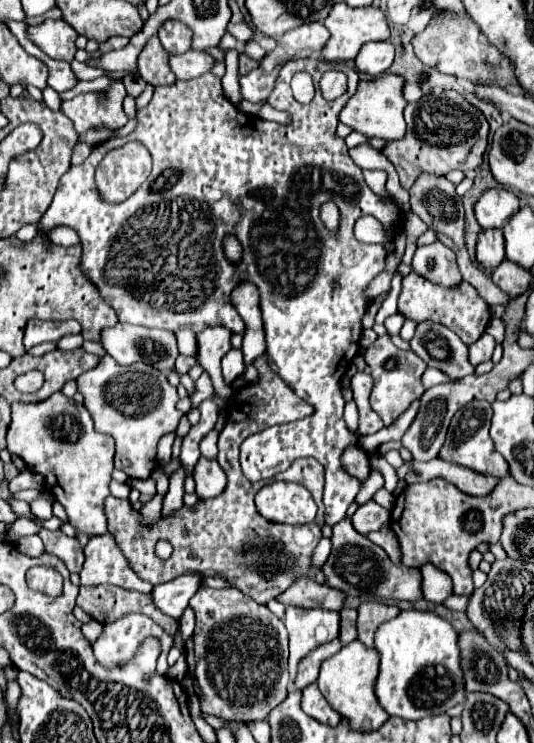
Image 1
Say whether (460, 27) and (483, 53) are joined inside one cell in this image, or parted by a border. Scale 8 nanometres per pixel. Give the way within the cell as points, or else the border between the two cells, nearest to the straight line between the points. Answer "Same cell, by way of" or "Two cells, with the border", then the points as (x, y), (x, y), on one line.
Same cell, by way of (468, 42)

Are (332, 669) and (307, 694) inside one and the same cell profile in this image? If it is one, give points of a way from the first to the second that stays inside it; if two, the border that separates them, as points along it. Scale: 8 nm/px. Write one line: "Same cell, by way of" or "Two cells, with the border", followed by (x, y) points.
Two cells, with the border (317, 682), (322, 695), (340, 715), (343, 715), (343, 718)

